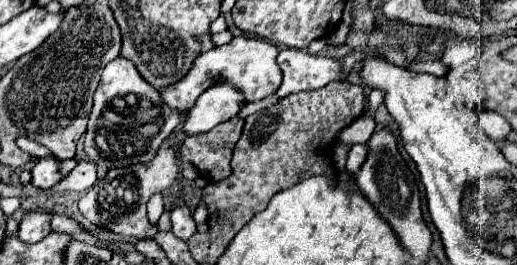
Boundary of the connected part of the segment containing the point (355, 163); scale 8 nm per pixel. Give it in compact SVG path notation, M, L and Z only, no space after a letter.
M353 145L351 151L349 151L349 157L347 157L347 171L353 173L353 175L357 175L359 169L361 169L361 165L367 159L367 153L369 153L367 145Z

